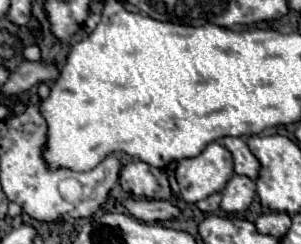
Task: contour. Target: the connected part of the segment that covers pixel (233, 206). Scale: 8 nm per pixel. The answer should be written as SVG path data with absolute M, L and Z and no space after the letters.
M232 176L226 188L222 190L222 202L220 208L228 214L232 212L244 212L250 202L254 200L256 194L256 184L248 176Z

